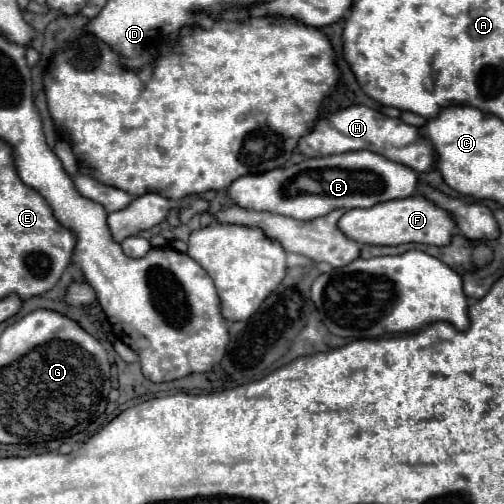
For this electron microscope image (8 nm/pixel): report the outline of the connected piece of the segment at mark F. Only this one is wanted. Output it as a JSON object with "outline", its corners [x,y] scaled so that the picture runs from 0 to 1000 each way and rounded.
{"outline":[[[819,387],[740,407],[740,415],[685,419],[685,427],[673,438],[673,450],[692,474],[704,474],[716,486],[796,486],[796,482],[891,486],[907,442],[887,415],[875,415],[843,387]]]}

